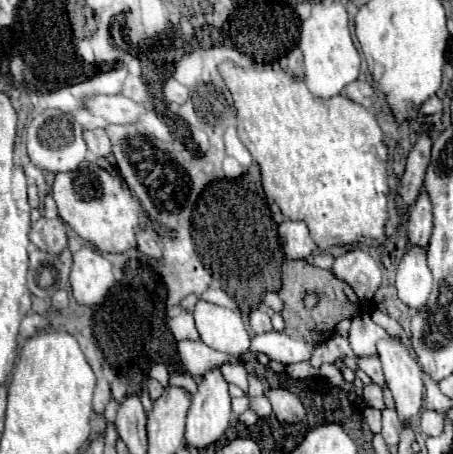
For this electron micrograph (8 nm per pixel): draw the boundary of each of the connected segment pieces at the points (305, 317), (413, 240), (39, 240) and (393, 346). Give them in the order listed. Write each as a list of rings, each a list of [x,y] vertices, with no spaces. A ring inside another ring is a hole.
[[[288,259],[282,267],[284,277],[282,277],[282,289],[280,297],[284,301],[282,317],[286,321],[284,335],[292,339],[300,339],[312,345],[320,345],[322,341],[330,339],[334,335],[334,327],[342,319],[352,319],[354,315],[360,313],[360,303],[352,287],[332,275],[330,269],[318,269],[314,265],[308,265],[306,261],[294,261]],[[306,293],[316,293],[318,303],[314,307],[304,305],[304,295]]]
[[[422,191],[408,217],[408,245],[428,247],[430,235],[432,235],[432,205],[428,203],[428,195],[424,195]]]
[[[40,217],[36,223],[32,223],[30,227],[30,241],[40,249],[40,251],[48,251],[48,253],[62,253],[68,245],[66,239],[66,225],[62,219],[48,219],[48,217]]]
[[[394,337],[380,341],[378,355],[384,367],[386,385],[394,395],[396,413],[404,425],[416,423],[424,407],[424,383],[420,369],[408,349]]]

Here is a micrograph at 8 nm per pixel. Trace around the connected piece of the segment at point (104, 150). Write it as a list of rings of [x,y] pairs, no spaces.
[[[102,129],[84,131],[84,141],[96,157],[108,157],[110,155],[110,139],[106,137],[106,133]]]

